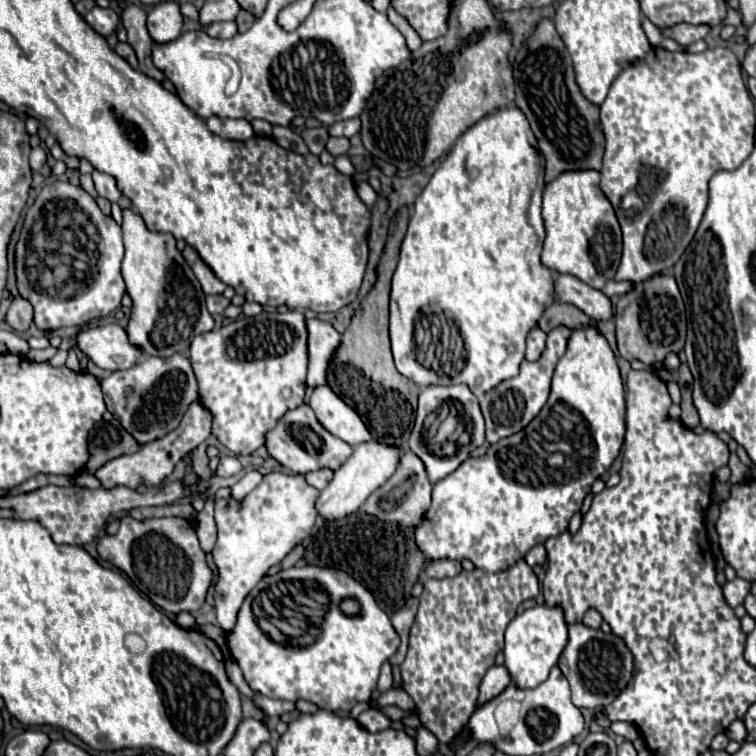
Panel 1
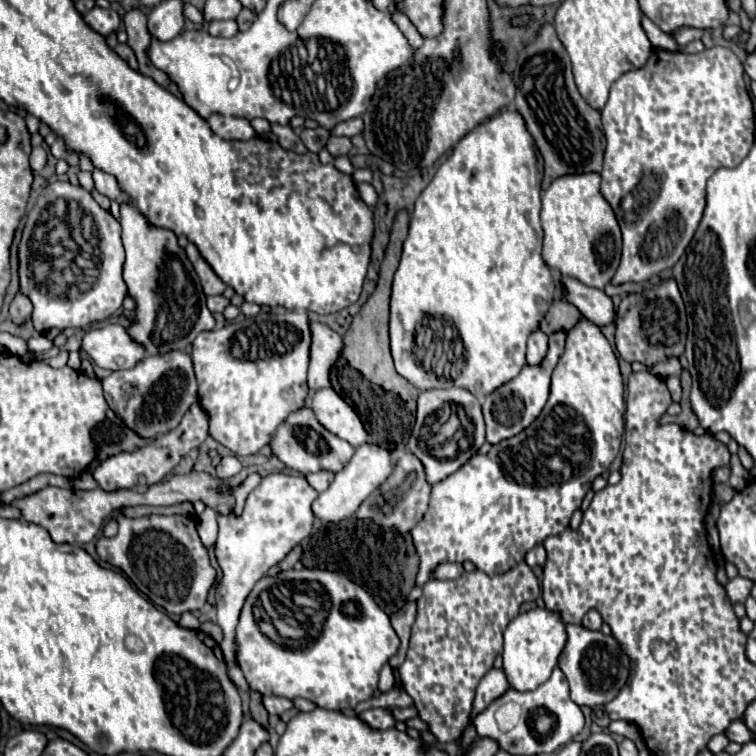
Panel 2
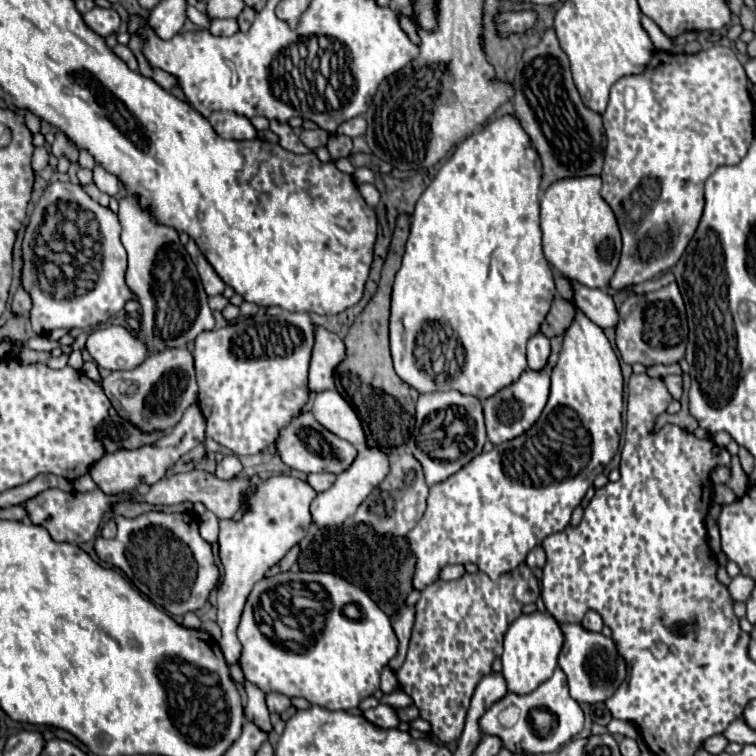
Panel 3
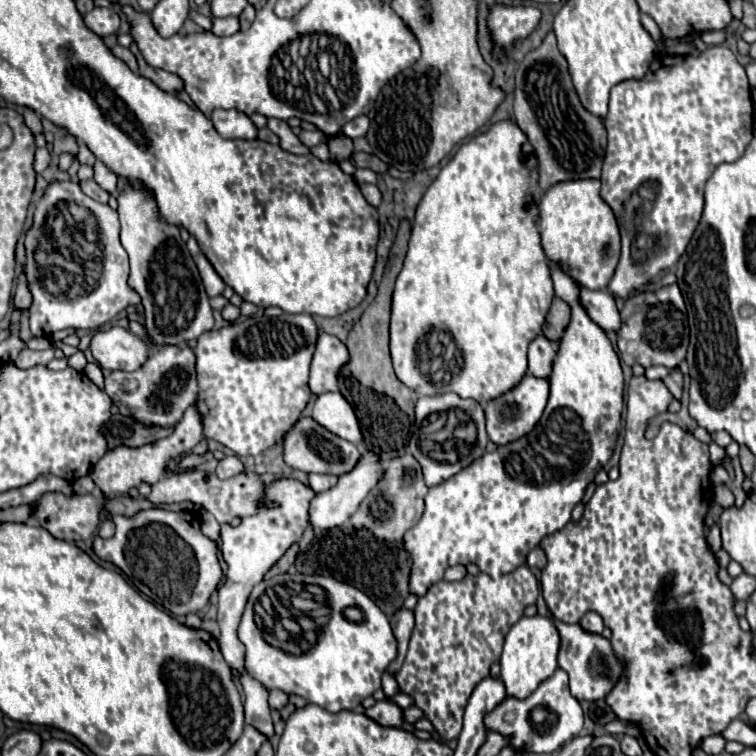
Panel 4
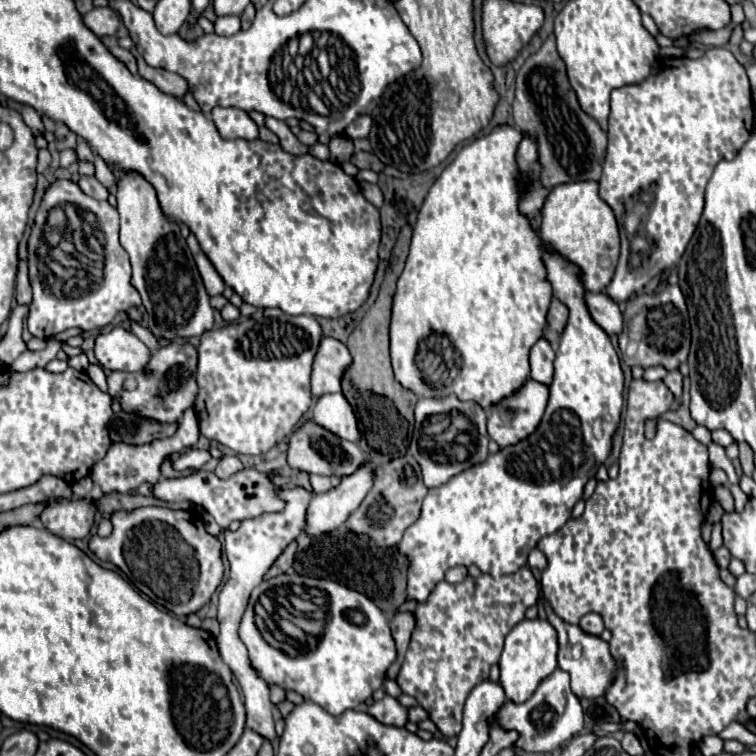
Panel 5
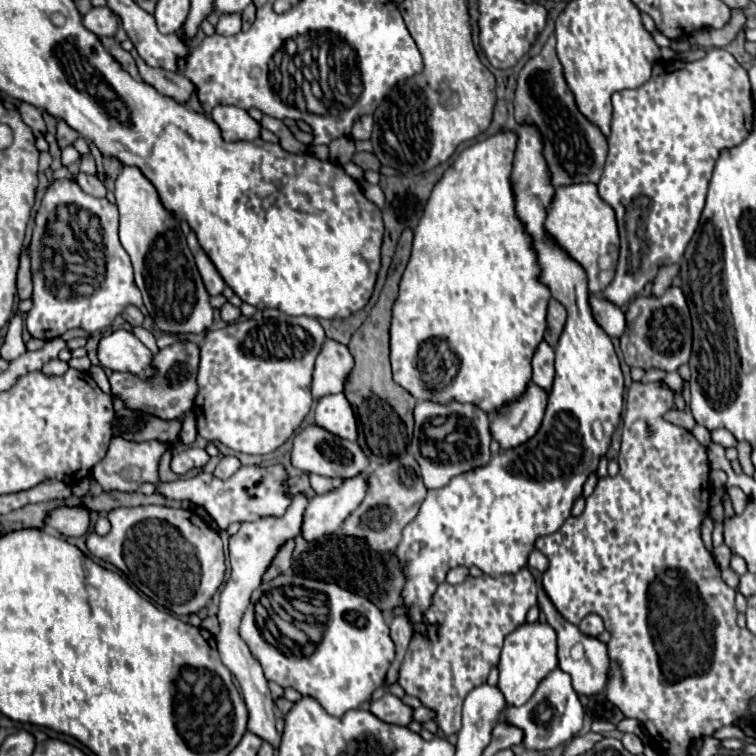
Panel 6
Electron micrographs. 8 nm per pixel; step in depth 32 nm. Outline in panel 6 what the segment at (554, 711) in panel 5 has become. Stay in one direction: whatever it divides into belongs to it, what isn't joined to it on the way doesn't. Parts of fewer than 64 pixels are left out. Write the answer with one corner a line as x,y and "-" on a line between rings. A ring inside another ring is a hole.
556,668
550,672
534,692
534,696
522,706
506,706
504,708
504,722
516,724
524,732
524,740
520,742
528,750
552,750
560,744
570,742
582,730
584,708
578,700
578,694
572,690
570,676

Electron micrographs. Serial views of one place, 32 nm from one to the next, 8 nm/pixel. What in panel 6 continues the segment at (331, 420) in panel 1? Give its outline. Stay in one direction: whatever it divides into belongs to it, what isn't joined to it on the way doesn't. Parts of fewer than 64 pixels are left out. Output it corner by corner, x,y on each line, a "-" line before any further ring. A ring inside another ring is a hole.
332,394
332,396
324,396
324,400
318,400
314,410
314,420
318,426
340,438
346,440
358,438
354,410
344,394

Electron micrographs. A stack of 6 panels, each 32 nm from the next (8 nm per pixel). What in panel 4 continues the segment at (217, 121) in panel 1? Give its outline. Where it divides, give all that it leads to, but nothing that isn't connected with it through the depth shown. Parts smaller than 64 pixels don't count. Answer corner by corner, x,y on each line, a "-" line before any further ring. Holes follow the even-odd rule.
214,110
210,120
222,138
254,140
258,134
252,120
238,110

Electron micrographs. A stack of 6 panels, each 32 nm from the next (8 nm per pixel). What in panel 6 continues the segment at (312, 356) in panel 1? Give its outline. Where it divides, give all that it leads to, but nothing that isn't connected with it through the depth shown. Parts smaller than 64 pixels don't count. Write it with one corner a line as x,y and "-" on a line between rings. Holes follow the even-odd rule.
326,338
320,350
320,356
314,364
314,376
312,376
312,396
314,400
320,400
328,394
338,394
344,388
344,380
348,372
352,370
354,360
348,348
336,340

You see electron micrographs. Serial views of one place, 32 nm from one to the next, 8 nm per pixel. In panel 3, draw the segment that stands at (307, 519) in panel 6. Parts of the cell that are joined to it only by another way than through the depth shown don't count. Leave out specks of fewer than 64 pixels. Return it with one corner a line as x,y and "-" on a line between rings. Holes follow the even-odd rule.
364,446
362,450
358,450
356,460
336,476
336,482
326,490
320,492
310,510
312,510
312,520
320,526
336,526
342,524
344,520
348,520
356,508
368,498
368,494
372,492
372,488
376,488
376,484
380,484
380,480
384,480
384,476
388,476
388,456
384,450
376,448
376,446

